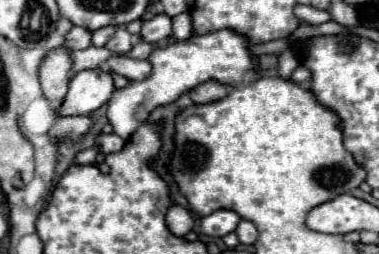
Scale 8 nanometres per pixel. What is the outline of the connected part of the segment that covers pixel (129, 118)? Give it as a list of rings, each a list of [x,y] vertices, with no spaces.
[[[228,29],[208,35],[192,35],[190,39],[176,41],[164,49],[156,47],[148,57],[152,65],[150,75],[142,81],[130,81],[124,89],[116,89],[108,101],[108,121],[114,127],[114,133],[122,139],[128,139],[156,107],[176,101],[182,93],[188,93],[192,87],[204,81],[216,79],[228,85],[242,83],[244,73],[254,69],[254,57],[250,55],[248,47],[250,43],[242,35],[236,35]]]

